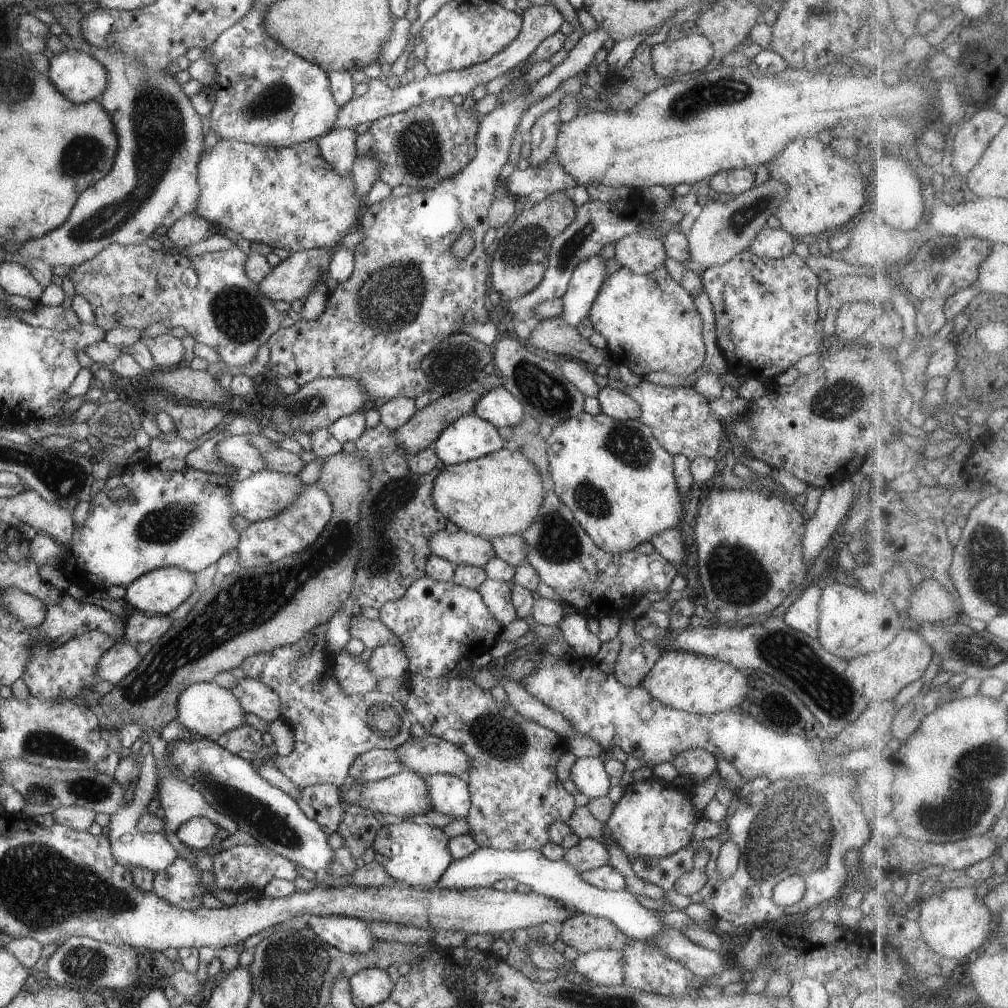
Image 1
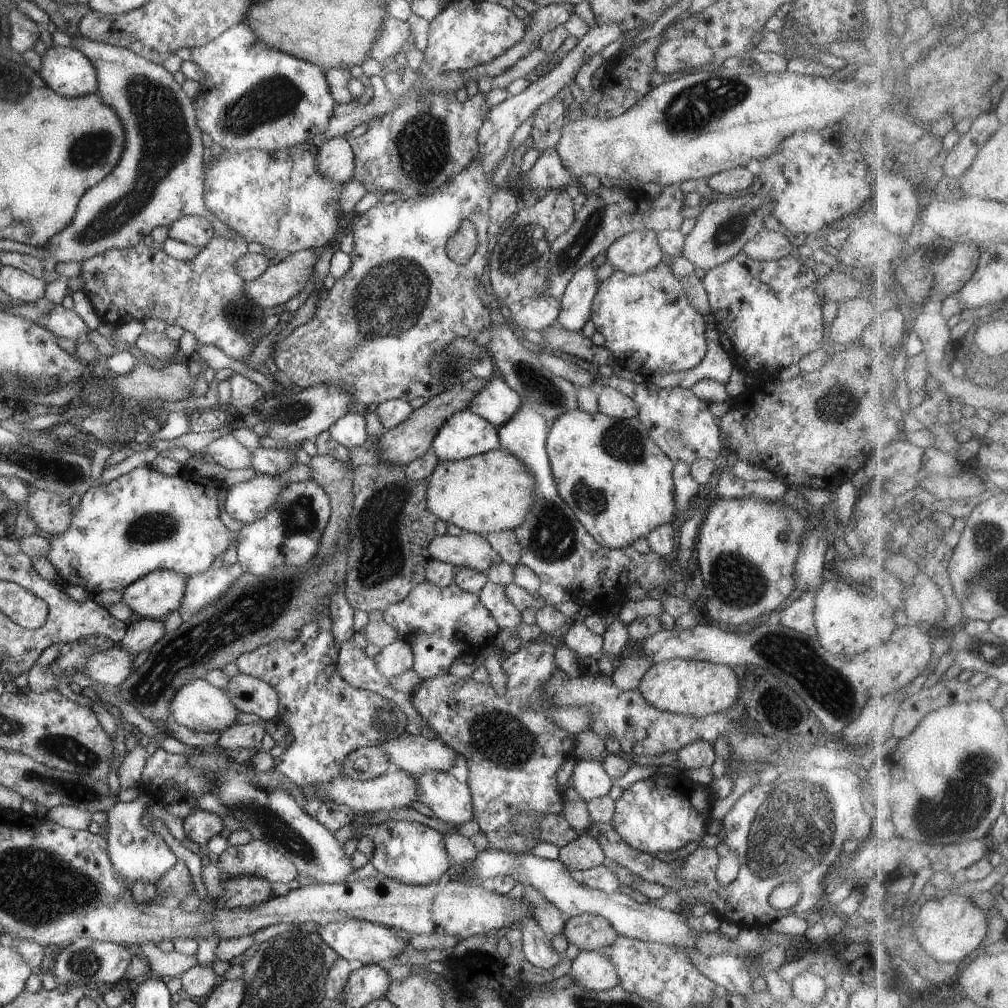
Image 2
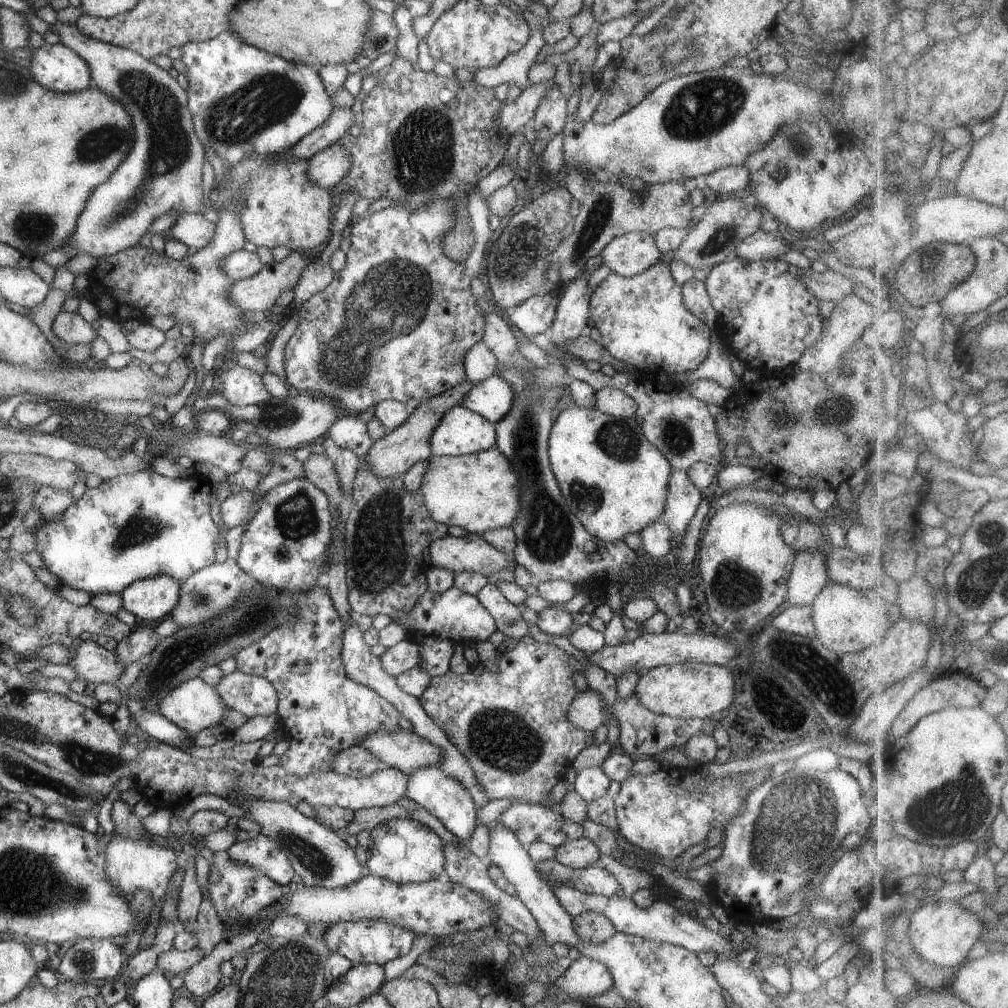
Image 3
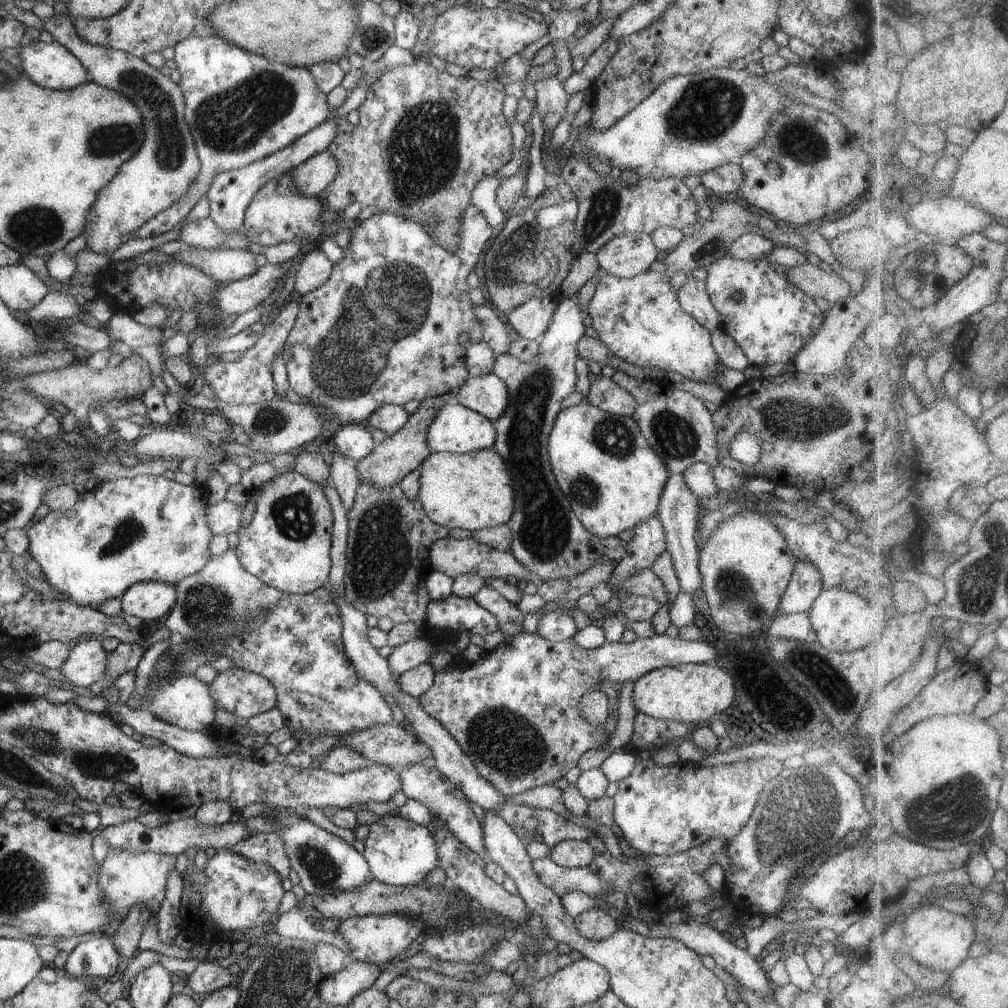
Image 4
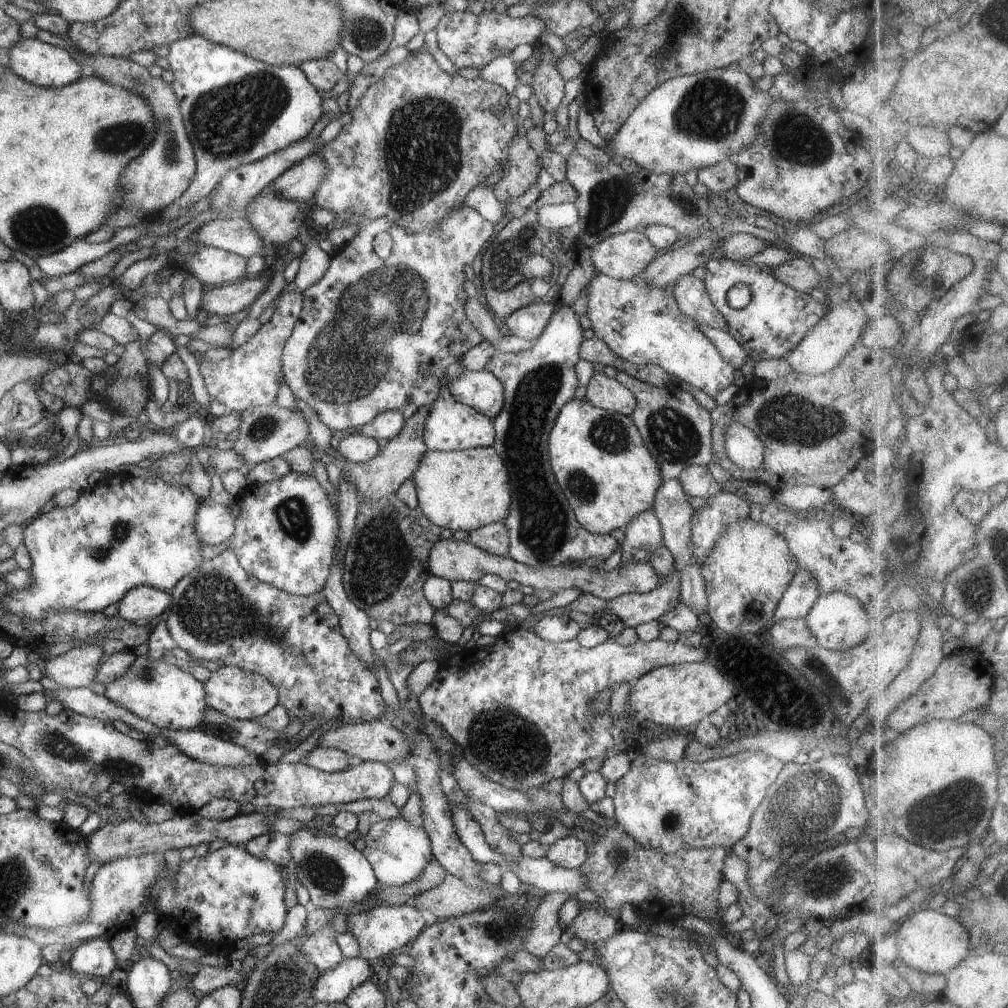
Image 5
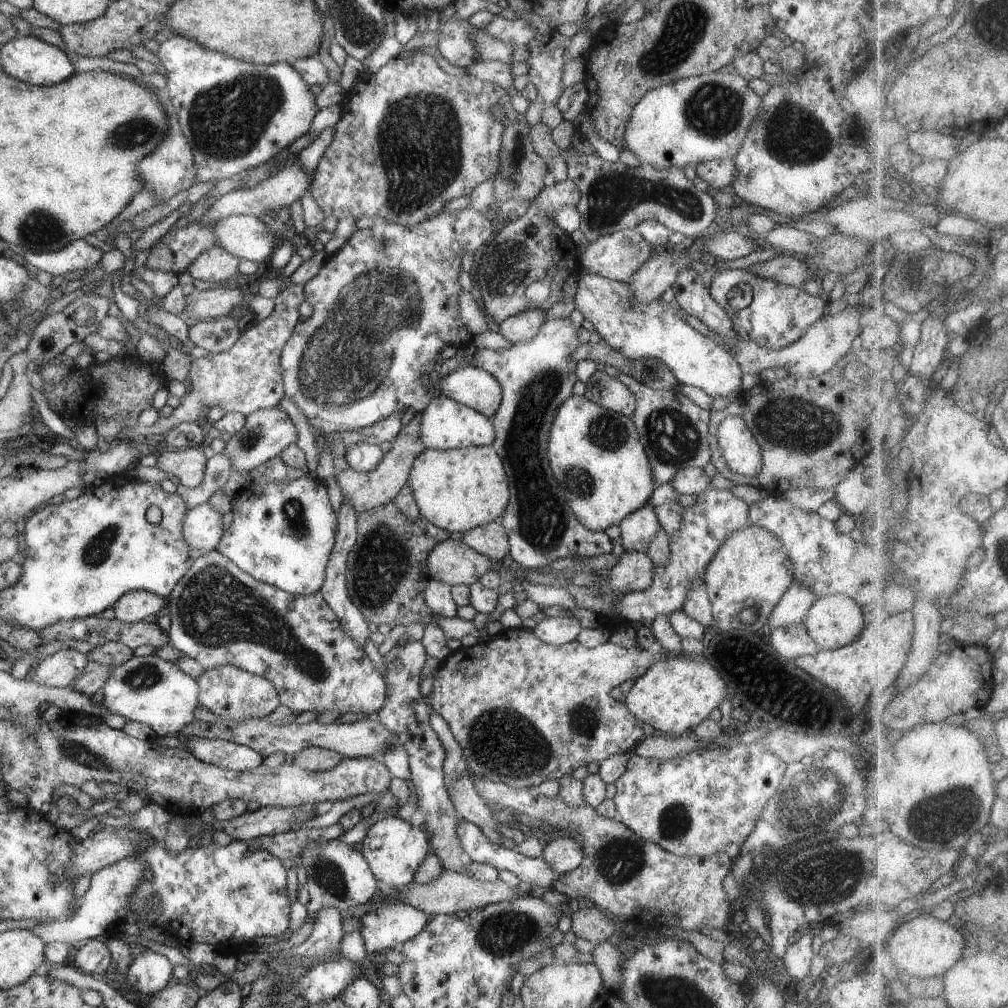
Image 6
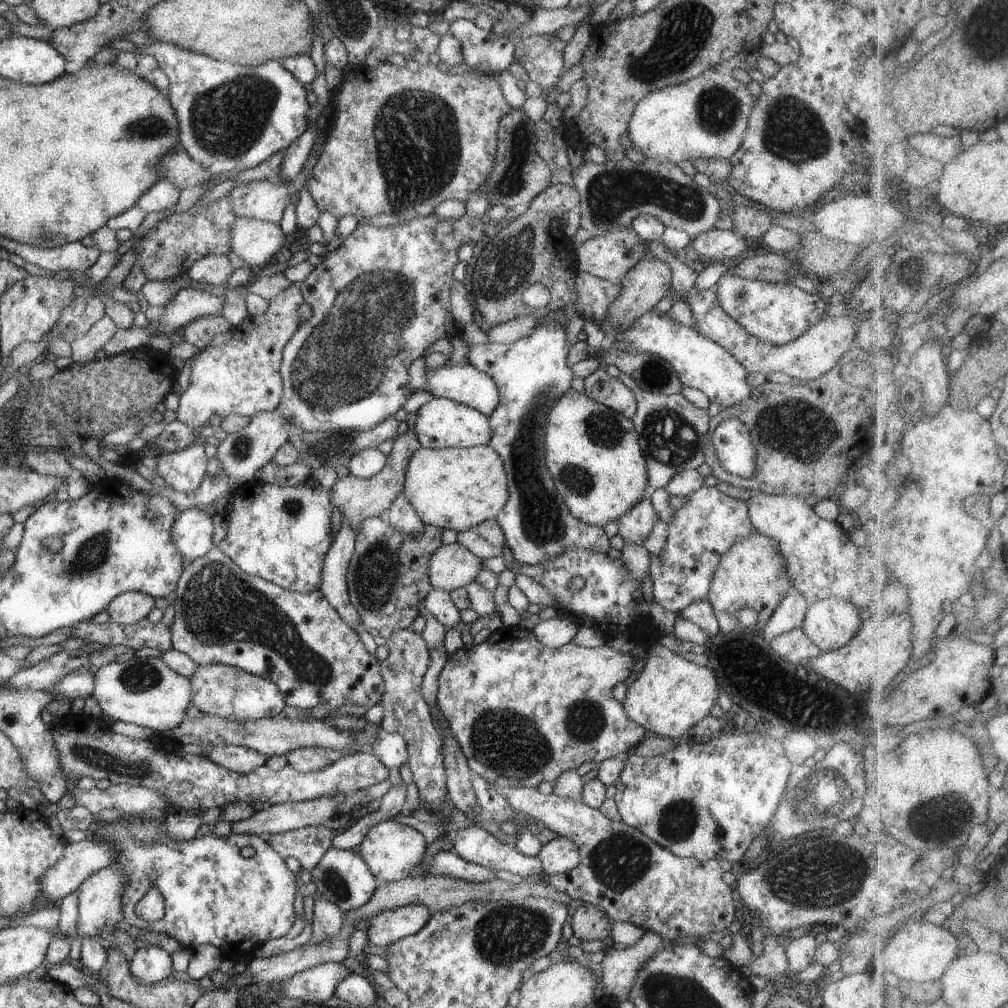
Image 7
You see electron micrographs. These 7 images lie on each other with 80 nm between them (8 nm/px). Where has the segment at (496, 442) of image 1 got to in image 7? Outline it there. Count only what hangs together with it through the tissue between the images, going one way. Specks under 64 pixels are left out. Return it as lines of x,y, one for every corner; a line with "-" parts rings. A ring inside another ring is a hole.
434,398
416,412
414,434
420,446
426,449
487,446
492,439
488,417
478,410
444,398

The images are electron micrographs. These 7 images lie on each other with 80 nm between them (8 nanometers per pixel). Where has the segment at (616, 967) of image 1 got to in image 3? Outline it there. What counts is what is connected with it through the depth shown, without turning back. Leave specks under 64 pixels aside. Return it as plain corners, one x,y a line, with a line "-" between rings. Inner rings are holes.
586,955
571,961
569,969
552,984
553,992
548,999
553,1001
591,997
605,993
614,987
609,968

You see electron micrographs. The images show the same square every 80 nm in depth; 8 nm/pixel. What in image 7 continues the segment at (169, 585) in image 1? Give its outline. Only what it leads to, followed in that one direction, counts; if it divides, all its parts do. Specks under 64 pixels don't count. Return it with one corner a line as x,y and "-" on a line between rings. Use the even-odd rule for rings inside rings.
126,592
114,598
106,612
110,616
109,622
120,625
132,625
147,618
154,610
154,598
140,592

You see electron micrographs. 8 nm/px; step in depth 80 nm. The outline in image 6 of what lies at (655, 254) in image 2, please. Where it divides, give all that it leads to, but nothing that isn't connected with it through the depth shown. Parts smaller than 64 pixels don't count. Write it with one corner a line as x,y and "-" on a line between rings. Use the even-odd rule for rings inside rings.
625,229
613,234
600,236
584,248
579,247
579,266
586,272
609,280
628,283
638,268
654,256
653,249
636,229

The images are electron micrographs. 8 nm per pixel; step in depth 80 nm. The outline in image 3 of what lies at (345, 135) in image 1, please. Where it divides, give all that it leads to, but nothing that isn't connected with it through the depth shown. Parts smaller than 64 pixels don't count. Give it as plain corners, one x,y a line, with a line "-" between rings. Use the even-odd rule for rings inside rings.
340,143
329,144
308,159
307,177
317,185
334,189
351,171
351,156

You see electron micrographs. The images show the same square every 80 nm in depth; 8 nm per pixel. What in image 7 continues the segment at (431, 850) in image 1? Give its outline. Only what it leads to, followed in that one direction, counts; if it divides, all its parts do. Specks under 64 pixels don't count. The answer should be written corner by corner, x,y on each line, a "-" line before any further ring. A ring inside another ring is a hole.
389,819
378,822
373,828
370,828
366,838
360,844
359,854
370,868
378,884
384,884
414,875
416,866
422,864
426,850
426,840
415,821
406,820
400,824
396,820

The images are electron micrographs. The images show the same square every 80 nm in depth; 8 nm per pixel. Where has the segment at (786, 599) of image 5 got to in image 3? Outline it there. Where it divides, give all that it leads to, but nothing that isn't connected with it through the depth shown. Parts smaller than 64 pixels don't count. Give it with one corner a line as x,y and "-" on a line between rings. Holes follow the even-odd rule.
802,549
795,554
787,580
787,600
784,606
811,604
829,581
824,562
823,554
816,550

